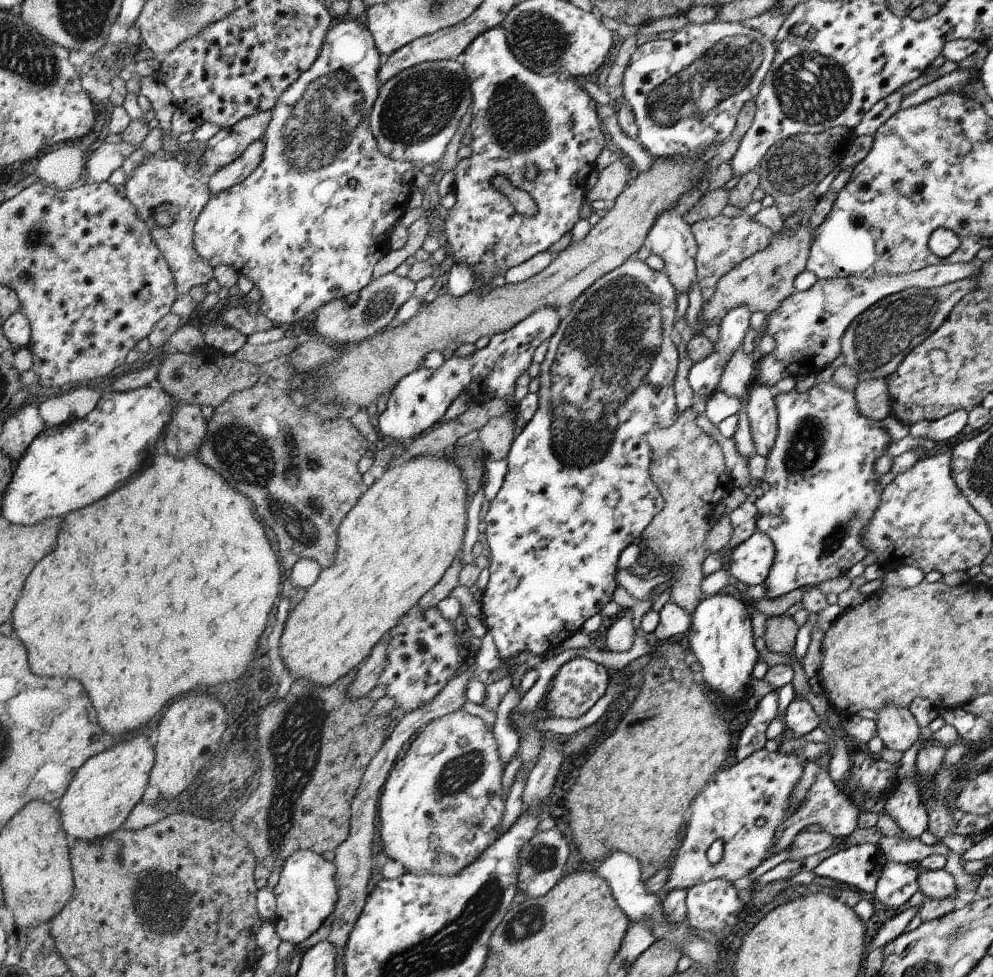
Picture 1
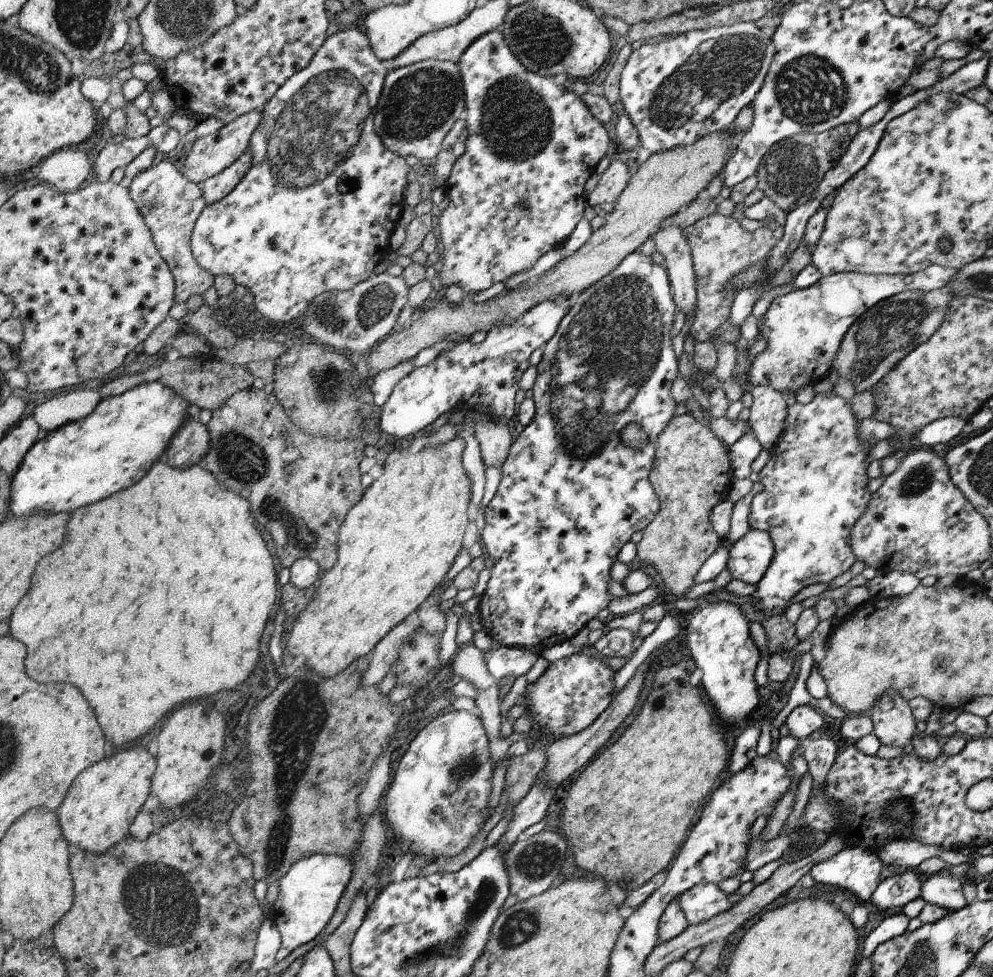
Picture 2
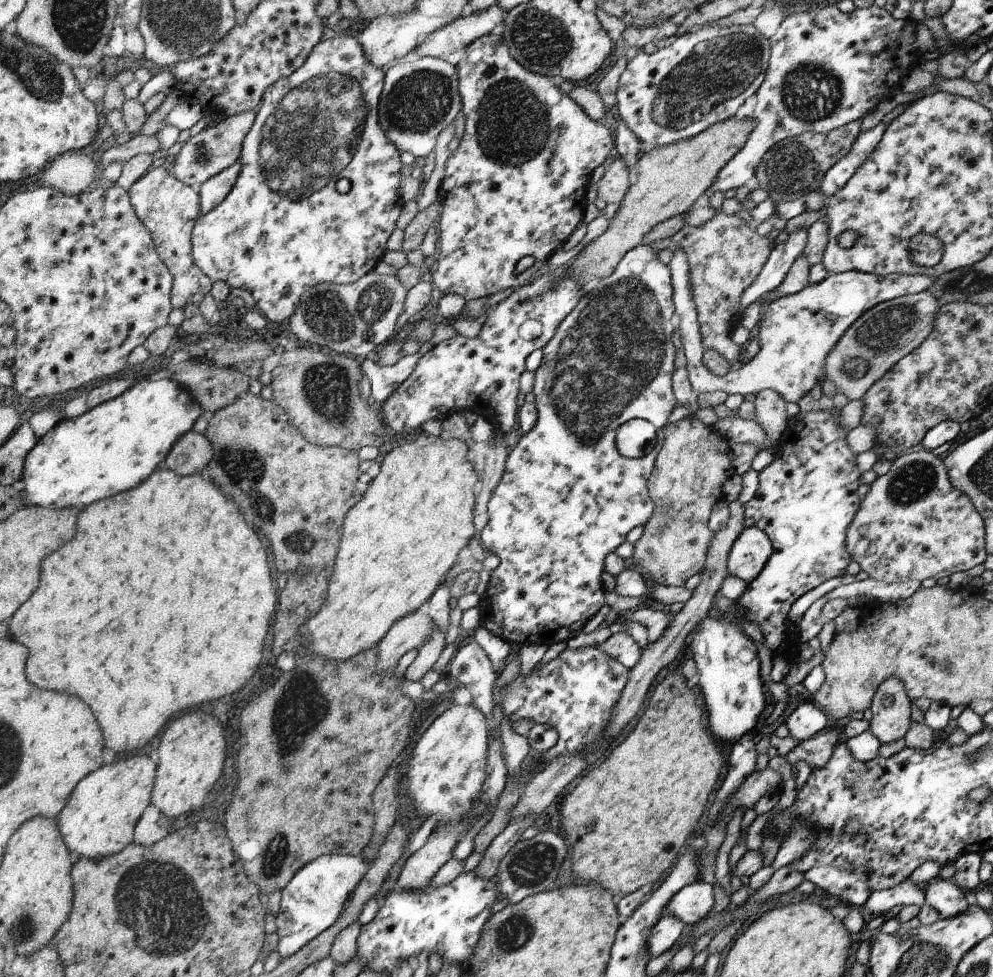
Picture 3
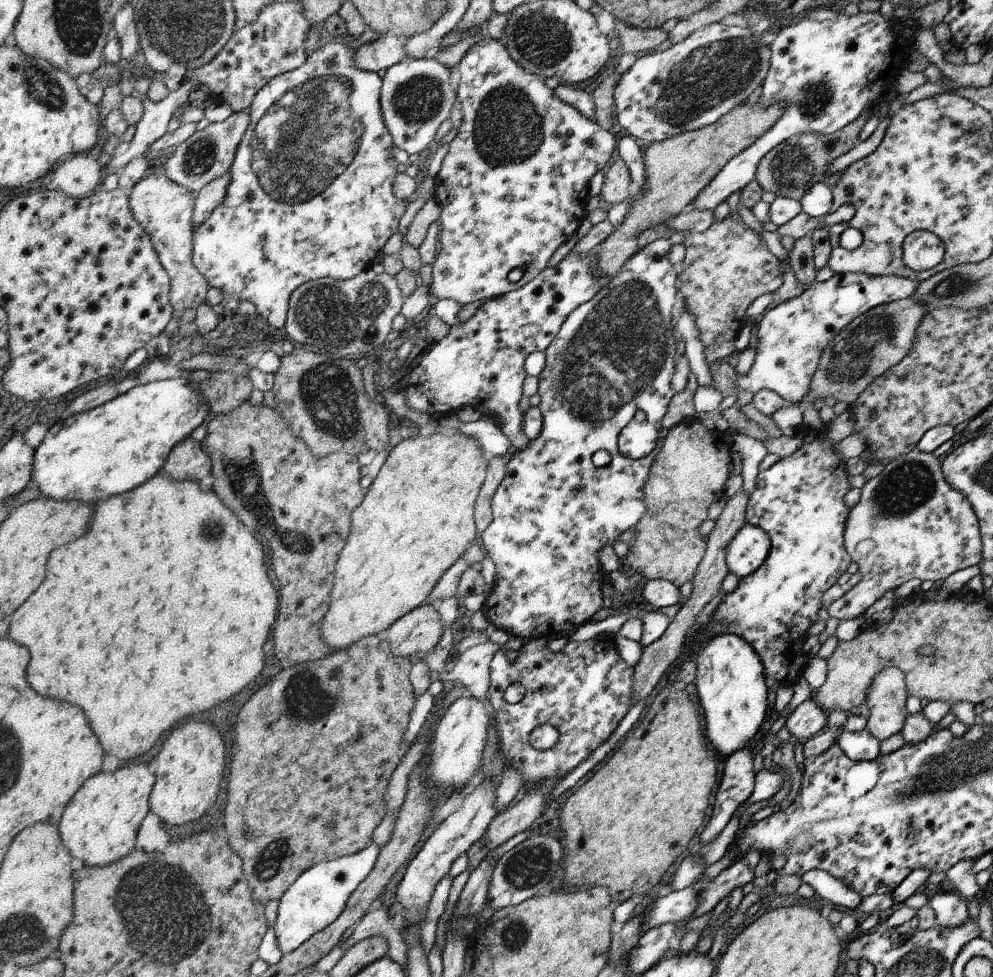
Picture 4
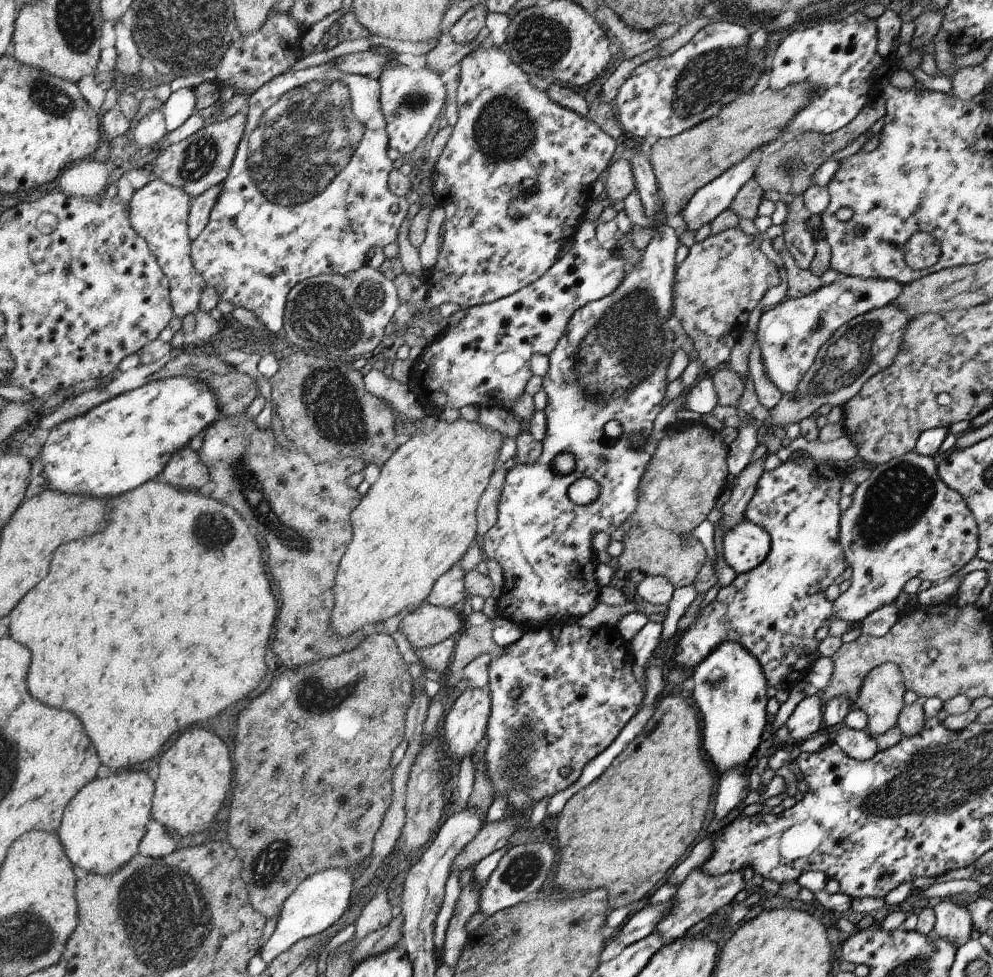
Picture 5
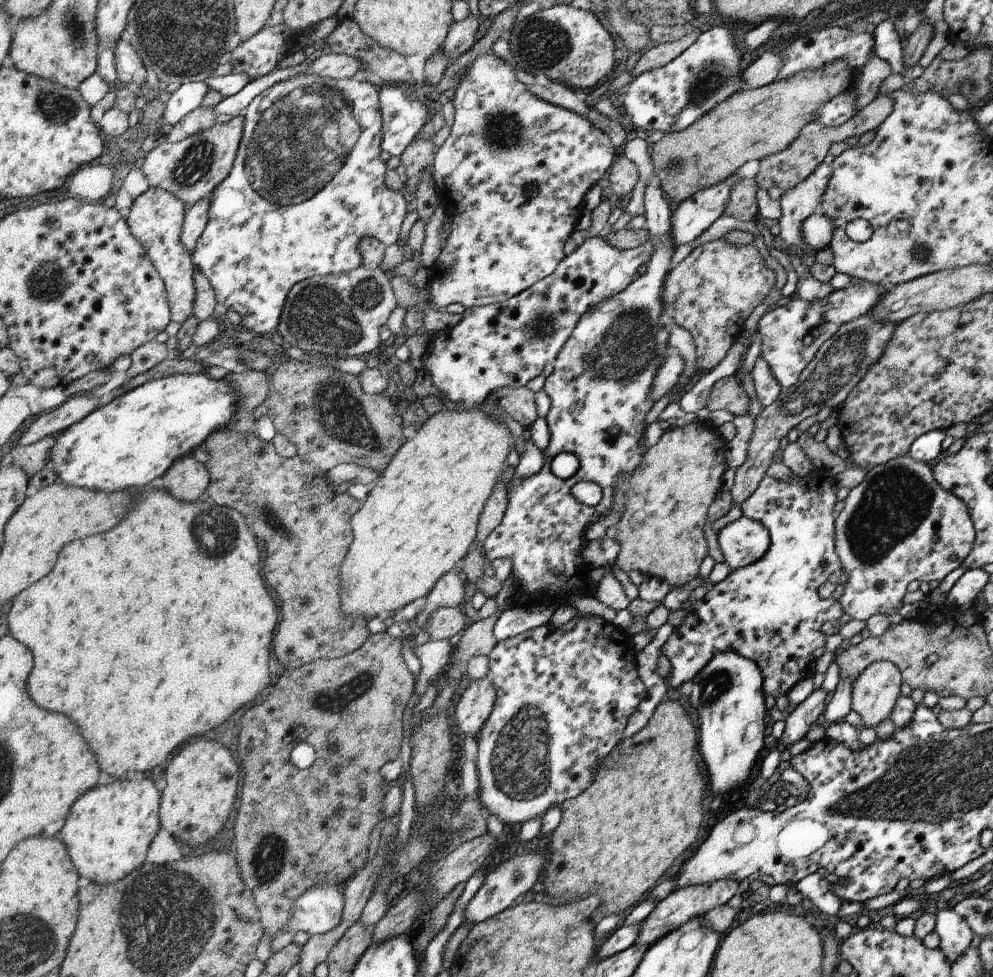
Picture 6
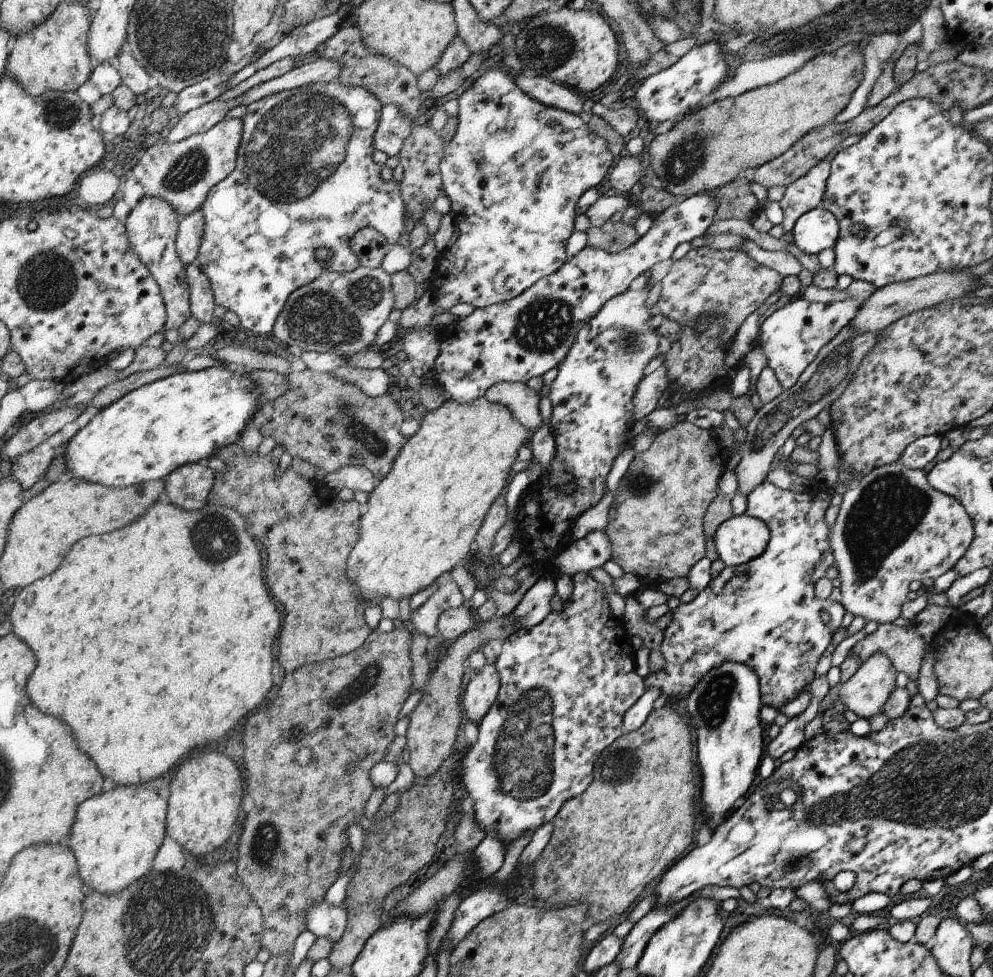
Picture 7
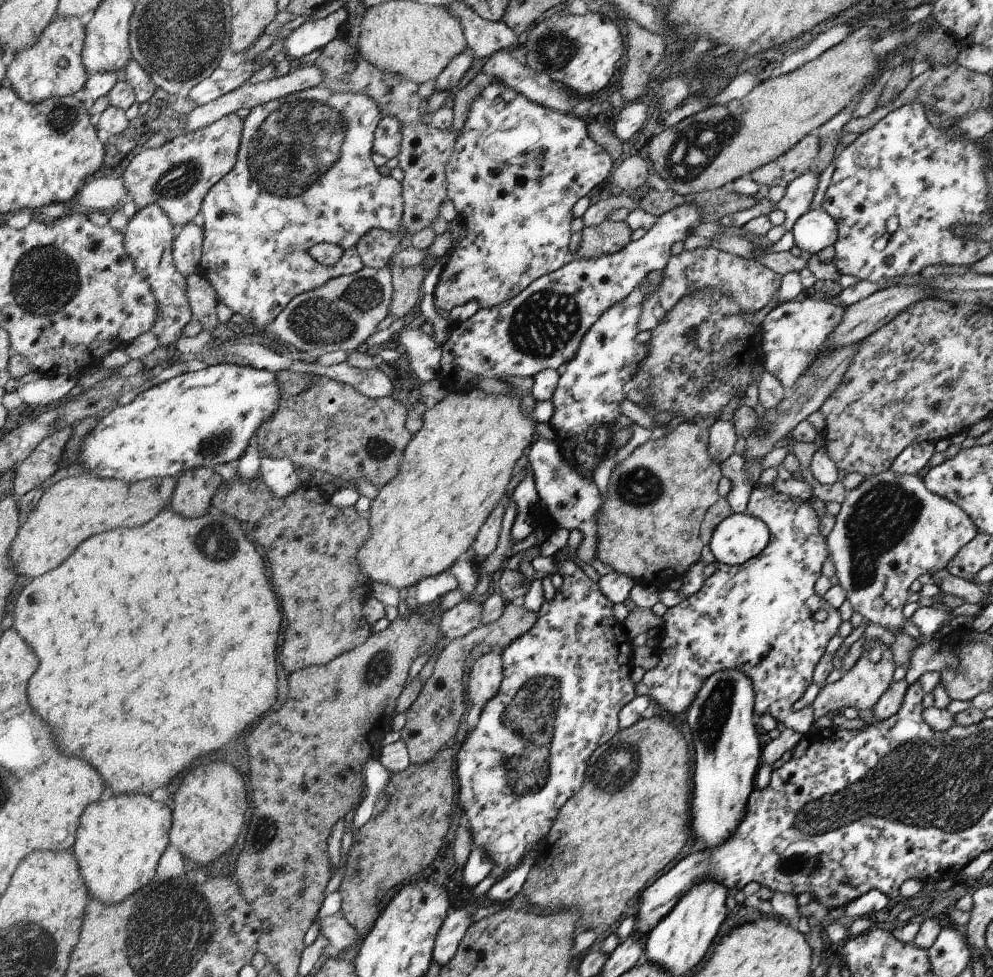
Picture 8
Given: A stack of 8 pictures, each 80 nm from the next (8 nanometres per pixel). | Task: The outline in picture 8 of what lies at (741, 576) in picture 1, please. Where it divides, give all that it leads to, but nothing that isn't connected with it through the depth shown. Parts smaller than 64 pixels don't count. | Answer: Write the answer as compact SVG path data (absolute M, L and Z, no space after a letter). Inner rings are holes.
M745 512L732 513L714 529L708 546L716 562L738 566L760 554L771 536L762 519Z

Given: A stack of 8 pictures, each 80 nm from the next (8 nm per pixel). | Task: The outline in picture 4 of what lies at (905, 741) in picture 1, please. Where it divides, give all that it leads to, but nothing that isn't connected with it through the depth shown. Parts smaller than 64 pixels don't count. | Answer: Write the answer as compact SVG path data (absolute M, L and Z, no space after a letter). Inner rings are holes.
M886 667L869 686L865 701L870 710L867 729L879 741L901 732L905 724L908 692L904 686L904 672L898 667Z

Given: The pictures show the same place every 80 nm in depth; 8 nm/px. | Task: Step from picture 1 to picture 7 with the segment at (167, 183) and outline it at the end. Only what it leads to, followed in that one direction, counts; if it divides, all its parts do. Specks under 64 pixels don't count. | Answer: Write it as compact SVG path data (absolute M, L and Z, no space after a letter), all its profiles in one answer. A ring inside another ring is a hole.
M142 197L130 212L125 223L130 246L136 250L140 260L149 268L154 280L161 288L167 310L164 330L178 330L192 314L189 301L189 281L186 264L181 261L177 250L177 235L180 230L180 217L177 210L164 199Z

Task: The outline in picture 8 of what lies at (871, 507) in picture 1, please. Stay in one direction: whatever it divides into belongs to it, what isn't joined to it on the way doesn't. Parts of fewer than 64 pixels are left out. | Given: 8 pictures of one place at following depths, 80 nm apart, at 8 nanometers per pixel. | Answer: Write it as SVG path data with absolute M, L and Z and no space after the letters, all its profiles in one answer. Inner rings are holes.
M754 486L745 513L766 523L772 535L769 545L744 565L726 566L716 562L716 569L698 592L666 610L662 617L661 638L657 646L649 649L660 660L657 666L645 671L636 684L636 693L638 697L648 697L670 714L682 714L688 712L697 694L714 673L736 669L747 675L753 683L756 692L754 710L759 717L770 714L786 728L806 736L815 723L813 707L808 705L803 714L802 710L792 711L792 706L810 686L812 672L821 660L830 638L838 632L843 622L838 609L824 602L814 590L814 584L820 578L820 568L828 556L826 538L820 534L820 517L810 506L809 500L788 497L774 486ZM818 610L825 613L822 622L814 620Z

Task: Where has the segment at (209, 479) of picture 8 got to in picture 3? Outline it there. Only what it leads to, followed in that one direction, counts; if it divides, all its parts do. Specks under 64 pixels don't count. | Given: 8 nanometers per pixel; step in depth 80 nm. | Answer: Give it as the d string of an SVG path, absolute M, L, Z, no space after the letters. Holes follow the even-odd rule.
M192 430L174 444L163 463L176 474L188 476L206 469L213 456L213 446L208 438Z

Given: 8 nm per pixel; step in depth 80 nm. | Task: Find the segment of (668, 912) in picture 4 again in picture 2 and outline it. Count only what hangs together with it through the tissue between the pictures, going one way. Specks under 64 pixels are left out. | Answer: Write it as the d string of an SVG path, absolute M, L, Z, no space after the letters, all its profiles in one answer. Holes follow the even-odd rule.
M700 883L681 894L679 905L689 924L695 925L728 910L733 904L726 895L714 883Z

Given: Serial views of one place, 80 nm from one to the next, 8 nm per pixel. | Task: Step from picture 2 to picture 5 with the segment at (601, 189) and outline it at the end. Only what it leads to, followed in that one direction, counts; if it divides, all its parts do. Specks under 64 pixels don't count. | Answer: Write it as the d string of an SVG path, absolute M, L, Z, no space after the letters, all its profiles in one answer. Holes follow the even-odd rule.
M623 155L614 161L606 176L606 194L610 200L624 200L636 188L633 168L628 156Z

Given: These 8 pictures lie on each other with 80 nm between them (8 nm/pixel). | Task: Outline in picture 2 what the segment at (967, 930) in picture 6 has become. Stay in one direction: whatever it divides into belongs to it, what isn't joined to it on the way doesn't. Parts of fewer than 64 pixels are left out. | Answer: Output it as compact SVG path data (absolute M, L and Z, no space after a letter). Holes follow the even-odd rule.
M946 870L925 876L922 879L921 897L930 904L948 909L960 910L967 905L963 895L962 880L958 880Z

